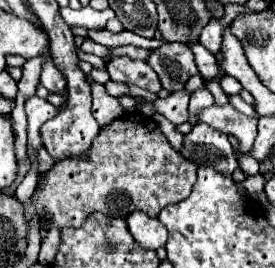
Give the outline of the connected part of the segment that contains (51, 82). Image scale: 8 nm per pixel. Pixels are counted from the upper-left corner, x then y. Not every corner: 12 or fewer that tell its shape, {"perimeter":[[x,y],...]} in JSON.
{"perimeter":[[48,45],[40,51],[42,85],[50,93],[66,89],[66,77]]}

